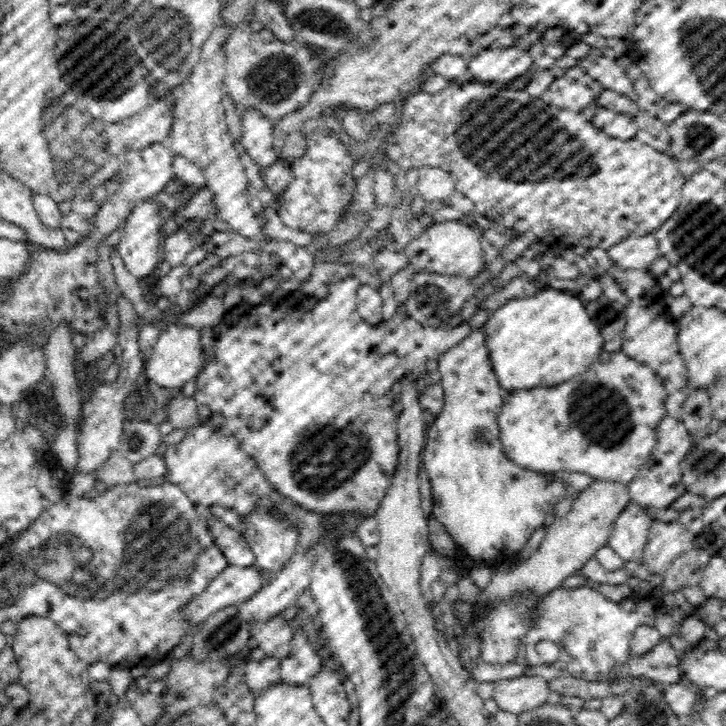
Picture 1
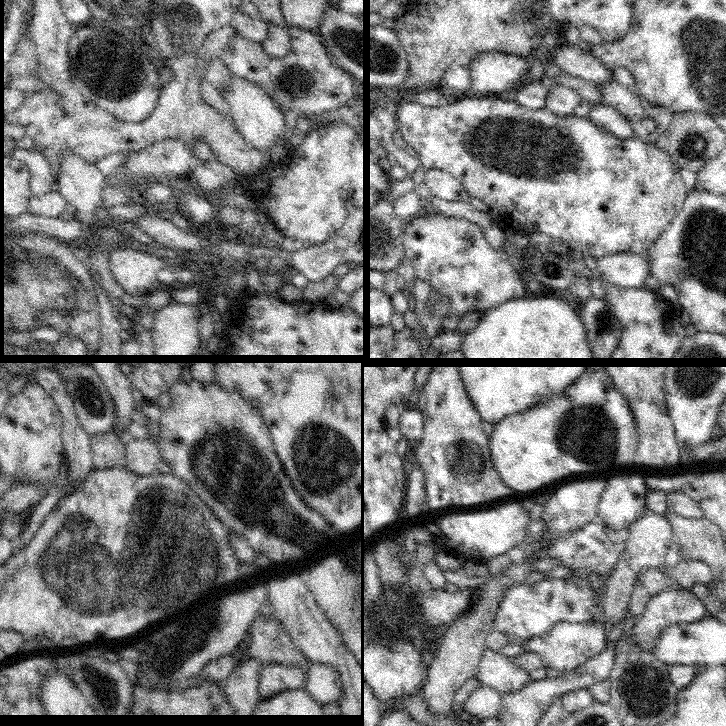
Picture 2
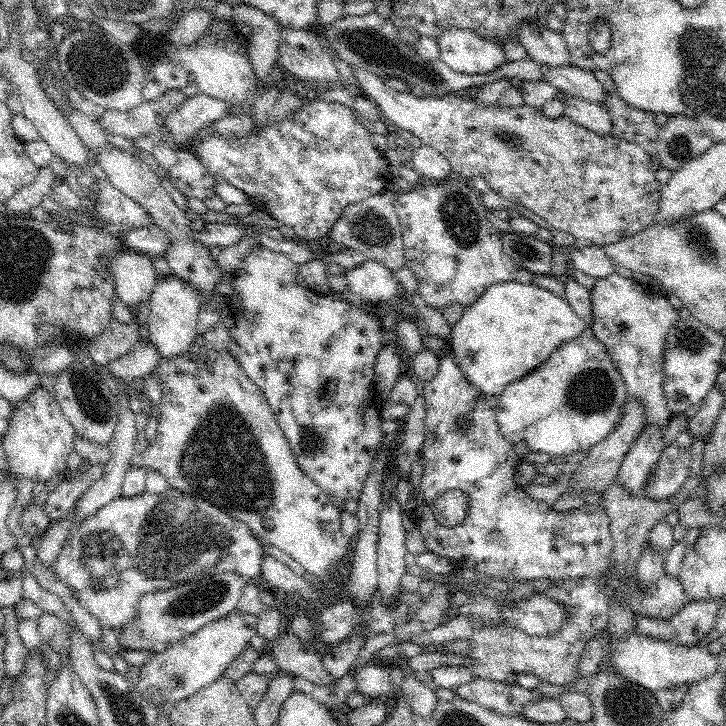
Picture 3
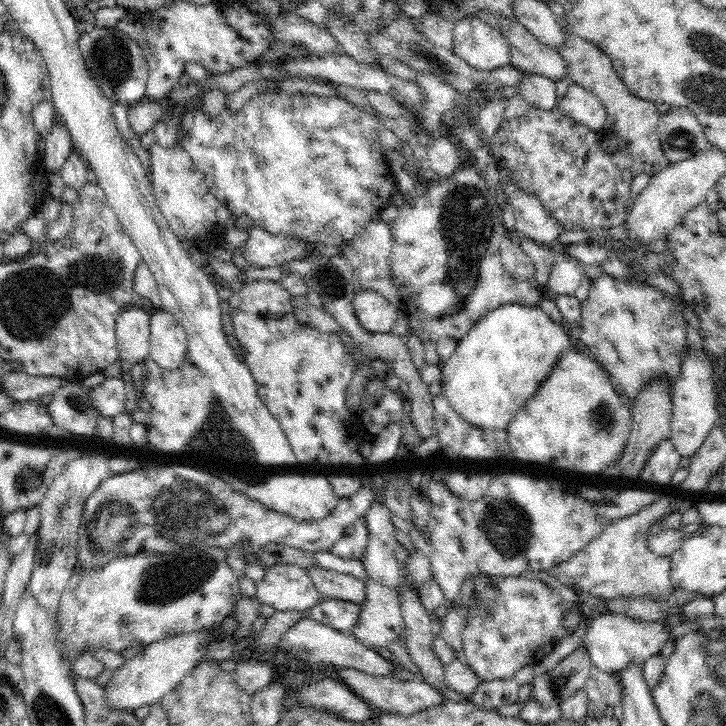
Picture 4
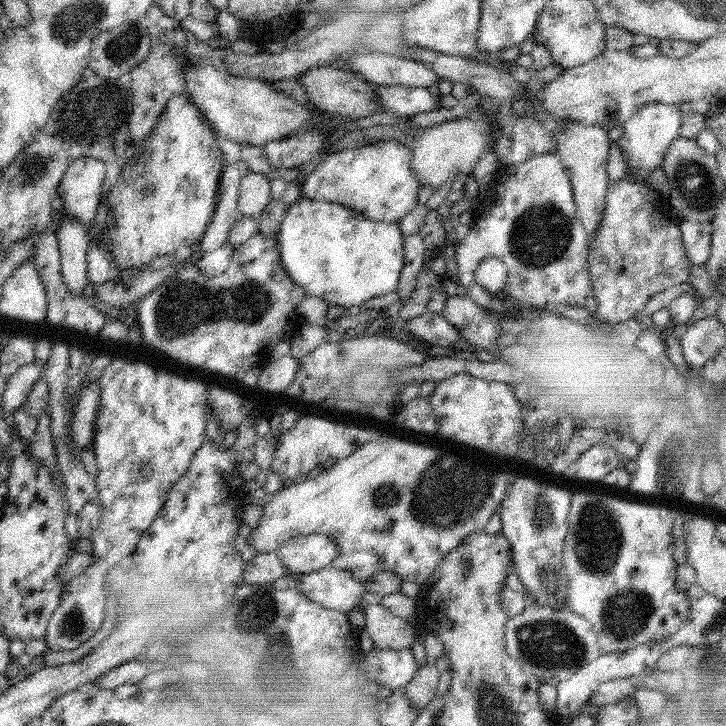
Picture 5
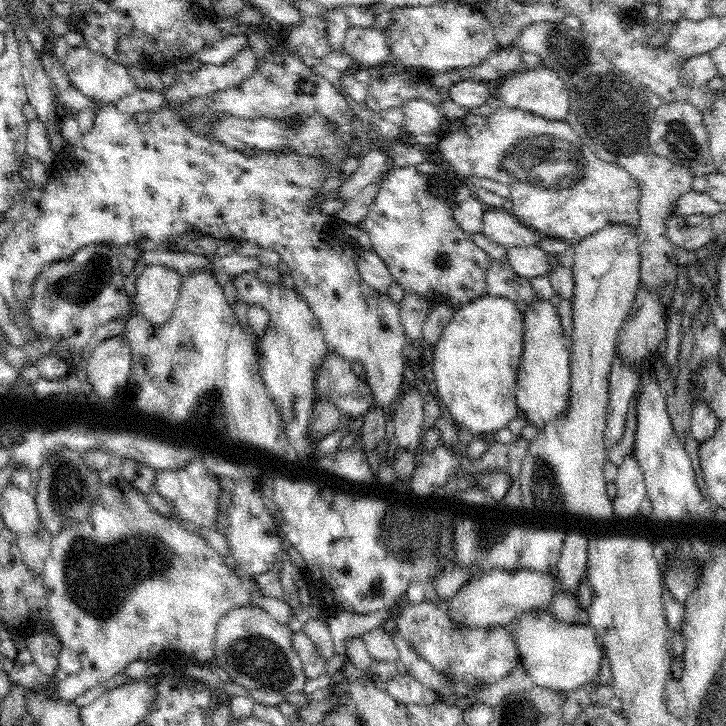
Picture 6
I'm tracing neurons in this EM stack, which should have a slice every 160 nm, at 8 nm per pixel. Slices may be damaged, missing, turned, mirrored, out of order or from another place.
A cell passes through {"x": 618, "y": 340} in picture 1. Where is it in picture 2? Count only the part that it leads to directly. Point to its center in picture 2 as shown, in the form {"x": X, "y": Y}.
{"x": 604, "y": 328}

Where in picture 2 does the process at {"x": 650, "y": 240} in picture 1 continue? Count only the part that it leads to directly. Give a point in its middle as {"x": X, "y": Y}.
{"x": 627, "y": 270}

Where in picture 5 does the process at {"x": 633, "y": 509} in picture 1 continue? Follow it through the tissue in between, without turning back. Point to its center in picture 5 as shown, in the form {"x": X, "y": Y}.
{"x": 403, "y": 100}

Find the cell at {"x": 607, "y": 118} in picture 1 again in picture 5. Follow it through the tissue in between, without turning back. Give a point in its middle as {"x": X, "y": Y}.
{"x": 82, "y": 186}

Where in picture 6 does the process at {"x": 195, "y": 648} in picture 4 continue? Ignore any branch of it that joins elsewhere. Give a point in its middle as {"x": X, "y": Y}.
{"x": 113, "y": 715}

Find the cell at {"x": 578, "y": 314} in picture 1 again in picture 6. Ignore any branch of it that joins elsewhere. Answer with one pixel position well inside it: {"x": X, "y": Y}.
{"x": 476, "y": 368}

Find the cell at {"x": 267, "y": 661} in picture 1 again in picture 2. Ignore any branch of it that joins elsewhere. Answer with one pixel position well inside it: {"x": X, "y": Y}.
{"x": 242, "y": 688}

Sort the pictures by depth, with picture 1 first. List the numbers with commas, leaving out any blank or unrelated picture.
1, 2, 3, 4, 5, 6

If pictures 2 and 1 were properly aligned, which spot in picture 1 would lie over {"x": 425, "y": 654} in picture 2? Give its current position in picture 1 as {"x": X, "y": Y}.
{"x": 426, "y": 668}

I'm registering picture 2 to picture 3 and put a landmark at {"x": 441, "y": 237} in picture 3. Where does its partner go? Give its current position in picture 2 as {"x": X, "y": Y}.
{"x": 441, "y": 250}

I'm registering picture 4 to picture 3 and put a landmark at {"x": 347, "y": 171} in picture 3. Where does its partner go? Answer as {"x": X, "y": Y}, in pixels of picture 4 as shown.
{"x": 350, "y": 183}

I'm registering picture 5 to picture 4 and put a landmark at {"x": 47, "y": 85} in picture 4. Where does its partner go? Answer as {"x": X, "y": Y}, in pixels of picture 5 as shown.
{"x": 99, "y": 691}

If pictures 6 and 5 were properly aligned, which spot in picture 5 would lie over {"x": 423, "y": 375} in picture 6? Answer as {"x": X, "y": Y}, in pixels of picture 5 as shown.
{"x": 364, "y": 321}

